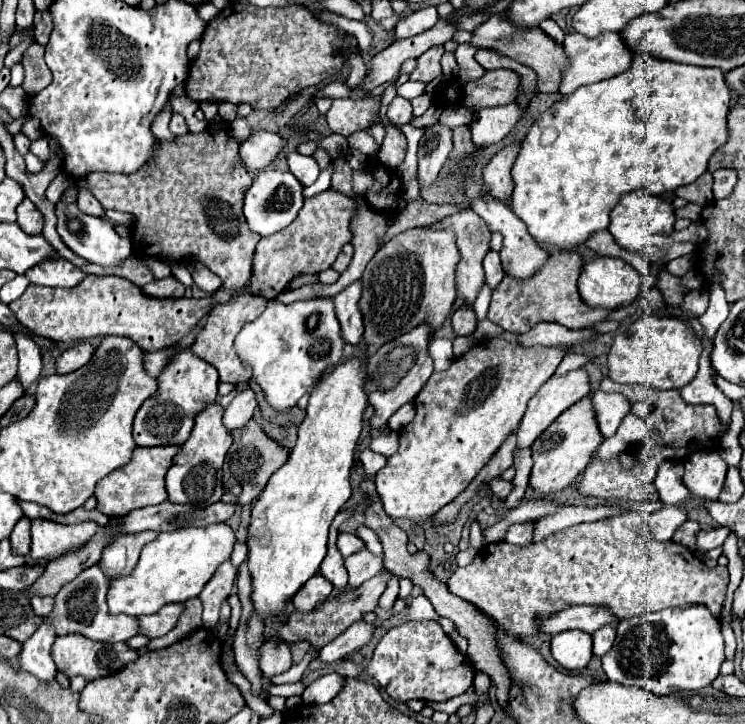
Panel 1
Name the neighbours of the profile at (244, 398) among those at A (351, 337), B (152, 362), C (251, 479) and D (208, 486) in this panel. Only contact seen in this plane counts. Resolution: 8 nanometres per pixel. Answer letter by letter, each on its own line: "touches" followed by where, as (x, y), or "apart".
A: apart
B: apart
C: touches (242, 426)
D: touches (223, 421)

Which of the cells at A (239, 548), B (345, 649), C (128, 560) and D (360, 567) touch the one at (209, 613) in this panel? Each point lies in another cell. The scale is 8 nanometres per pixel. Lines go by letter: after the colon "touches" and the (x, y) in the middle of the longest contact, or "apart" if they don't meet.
A: touches (233, 564)
B: apart
C: apart
D: apart

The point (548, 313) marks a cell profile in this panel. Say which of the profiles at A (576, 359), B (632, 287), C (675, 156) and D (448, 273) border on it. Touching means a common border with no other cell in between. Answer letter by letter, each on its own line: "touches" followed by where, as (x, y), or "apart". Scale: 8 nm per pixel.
A: apart
B: touches (579, 295)
C: touches (561, 249)
D: apart

